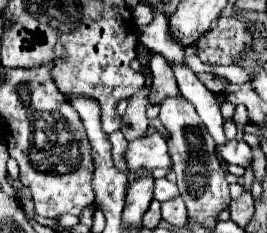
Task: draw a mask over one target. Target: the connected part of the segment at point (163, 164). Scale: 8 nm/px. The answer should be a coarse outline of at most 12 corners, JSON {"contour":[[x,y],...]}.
{"contour":[[145,134],[125,152],[127,168],[171,170],[165,138]]}

